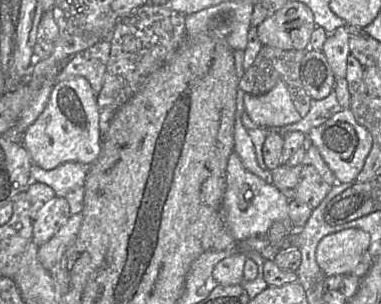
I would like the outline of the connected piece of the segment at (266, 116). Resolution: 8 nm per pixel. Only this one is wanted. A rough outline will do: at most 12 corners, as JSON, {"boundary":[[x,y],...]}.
{"boundary":[[282,80],[266,94],[245,93],[245,112],[259,127],[302,118]]}

